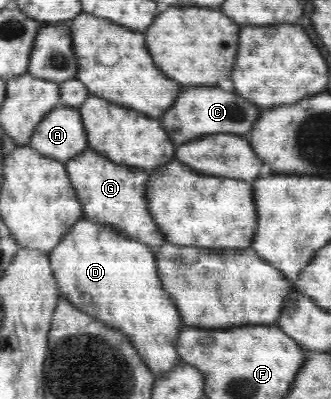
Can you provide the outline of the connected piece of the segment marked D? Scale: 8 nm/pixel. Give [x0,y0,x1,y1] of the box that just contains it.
[47,218,184,377]

